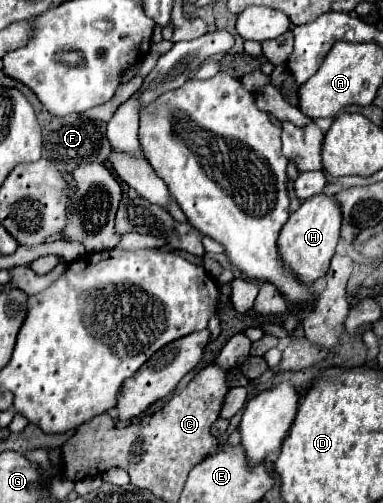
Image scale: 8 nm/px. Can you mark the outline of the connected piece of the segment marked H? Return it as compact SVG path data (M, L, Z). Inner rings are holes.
M316 194L314 198L306 200L296 212L292 212L288 222L282 226L278 250L282 252L282 260L294 268L294 274L298 280L302 280L302 284L312 284L314 280L326 276L340 238L340 222L342 214L336 200L324 194Z

